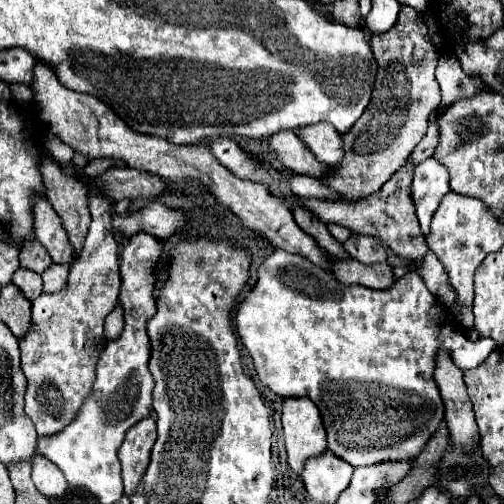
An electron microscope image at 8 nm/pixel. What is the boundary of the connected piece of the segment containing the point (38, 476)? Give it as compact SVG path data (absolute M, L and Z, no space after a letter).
M40 456L32 458L32 480L46 498L62 496L68 488L68 482L64 482L64 474L60 474L60 468Z

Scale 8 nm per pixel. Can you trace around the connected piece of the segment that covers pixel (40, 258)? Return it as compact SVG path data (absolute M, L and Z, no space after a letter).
M26 242L20 250L20 266L28 268L36 274L44 274L52 264L50 254L40 242Z

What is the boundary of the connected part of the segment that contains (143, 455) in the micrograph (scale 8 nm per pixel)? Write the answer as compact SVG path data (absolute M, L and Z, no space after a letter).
M144 418L140 424L134 424L126 438L124 444L120 446L120 462L122 462L122 478L124 478L124 492L130 498L136 494L136 488L148 468L150 462L150 452L156 442L156 420L154 418Z

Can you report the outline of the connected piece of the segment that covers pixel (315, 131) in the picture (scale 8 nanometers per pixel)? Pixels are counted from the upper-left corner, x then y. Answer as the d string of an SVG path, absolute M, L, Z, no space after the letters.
M328 122L304 126L298 130L298 136L304 140L304 144L314 152L314 156L320 162L326 162L330 166L340 162L344 154L342 134L336 134L336 128L328 126Z

